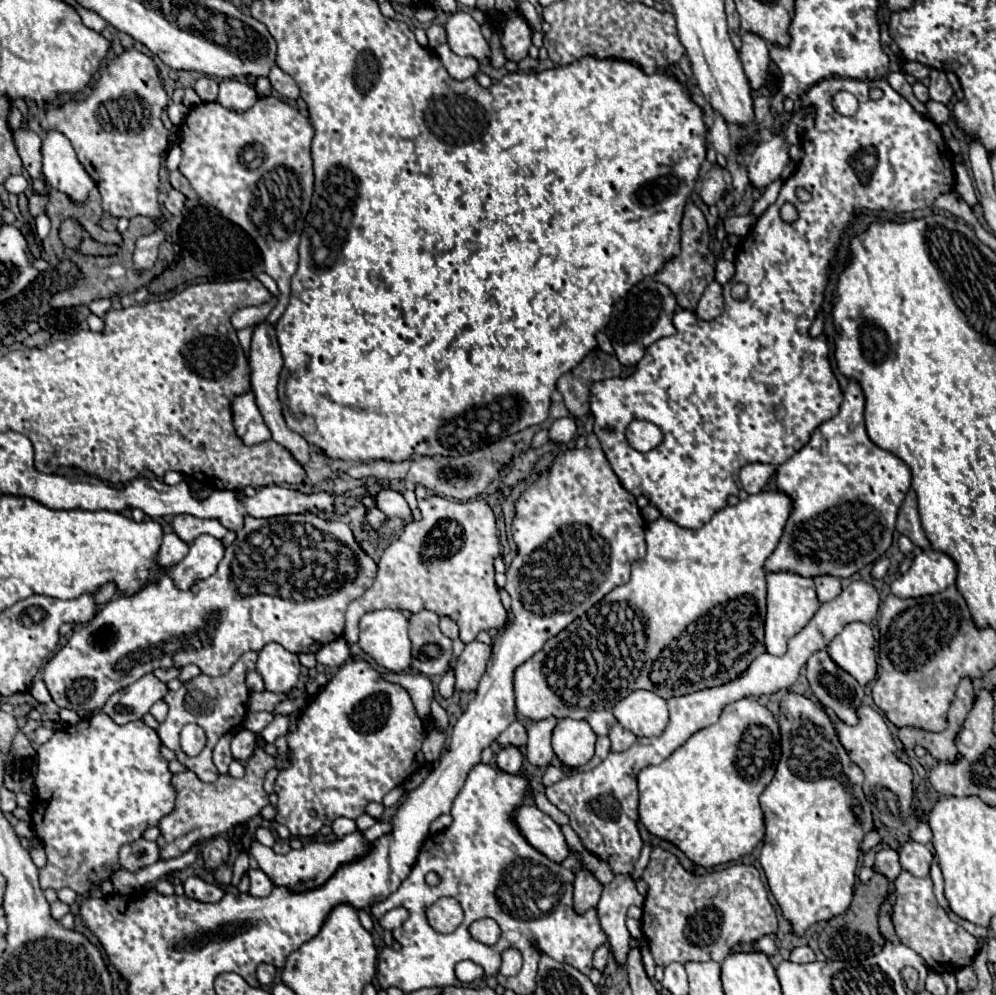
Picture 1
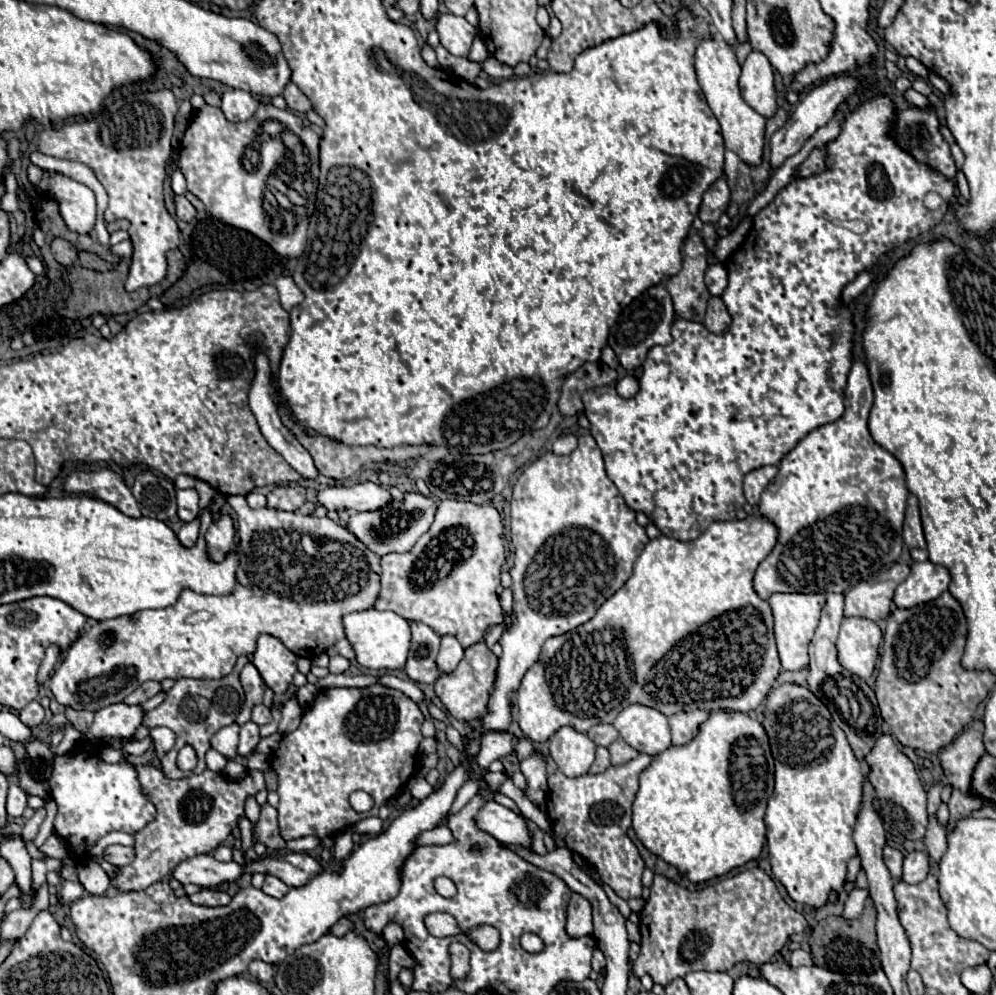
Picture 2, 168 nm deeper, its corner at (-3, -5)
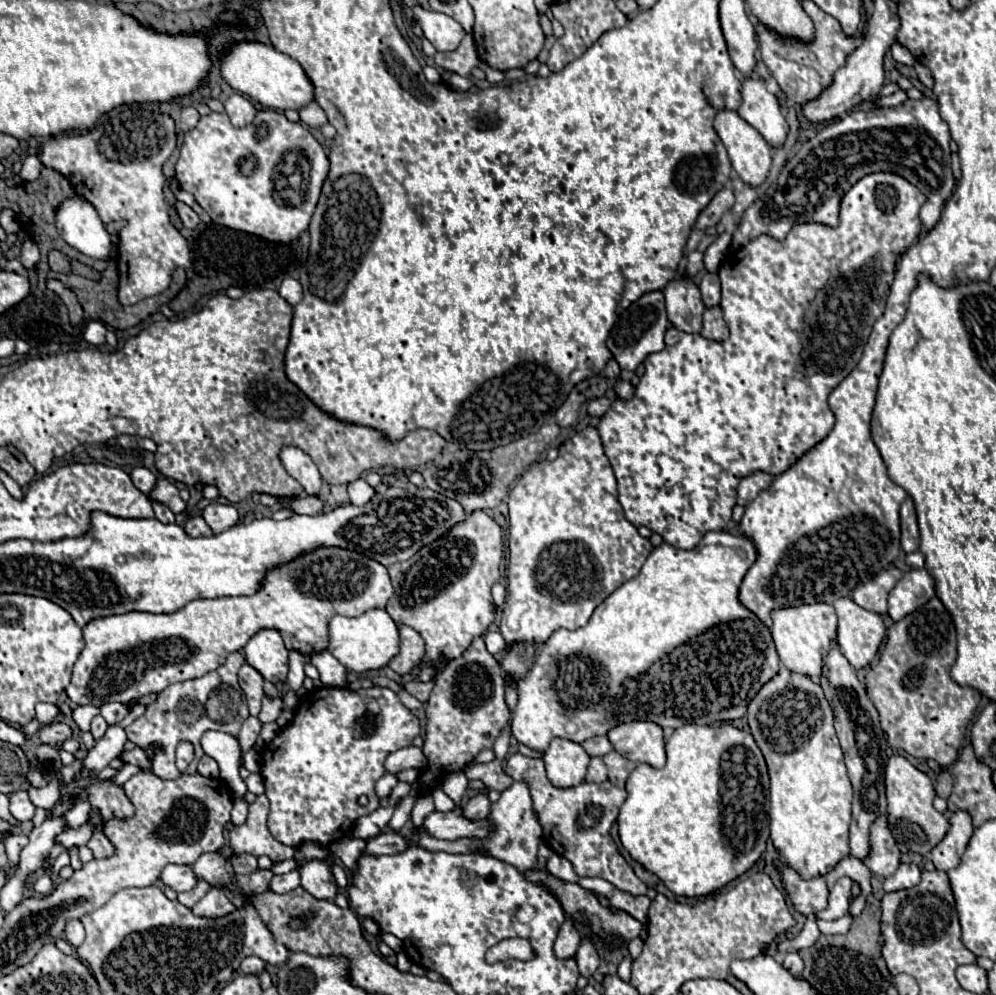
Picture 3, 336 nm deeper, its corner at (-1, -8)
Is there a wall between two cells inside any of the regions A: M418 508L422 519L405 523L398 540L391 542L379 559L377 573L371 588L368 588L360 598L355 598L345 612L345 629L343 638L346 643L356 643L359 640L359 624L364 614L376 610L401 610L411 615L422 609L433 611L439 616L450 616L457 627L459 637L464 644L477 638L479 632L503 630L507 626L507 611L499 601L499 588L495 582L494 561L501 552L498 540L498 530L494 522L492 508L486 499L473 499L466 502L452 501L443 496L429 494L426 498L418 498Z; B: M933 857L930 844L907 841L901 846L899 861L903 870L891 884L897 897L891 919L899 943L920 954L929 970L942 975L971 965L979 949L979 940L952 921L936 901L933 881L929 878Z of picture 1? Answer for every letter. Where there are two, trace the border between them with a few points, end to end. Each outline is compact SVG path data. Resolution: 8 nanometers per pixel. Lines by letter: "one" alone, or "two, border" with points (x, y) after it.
A: one
B: two, border (903, 869), (914, 875), (928, 877)

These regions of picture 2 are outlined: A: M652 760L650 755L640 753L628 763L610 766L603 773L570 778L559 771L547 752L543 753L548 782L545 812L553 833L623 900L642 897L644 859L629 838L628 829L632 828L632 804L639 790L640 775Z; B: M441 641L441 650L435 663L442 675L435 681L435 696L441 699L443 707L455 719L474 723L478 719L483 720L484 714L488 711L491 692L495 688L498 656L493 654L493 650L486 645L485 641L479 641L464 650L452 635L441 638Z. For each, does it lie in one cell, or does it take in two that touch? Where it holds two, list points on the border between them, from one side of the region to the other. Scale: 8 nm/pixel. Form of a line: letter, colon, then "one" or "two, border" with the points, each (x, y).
A: one
B: two, border (464, 650), (455, 668), (448, 673), (442, 674)

